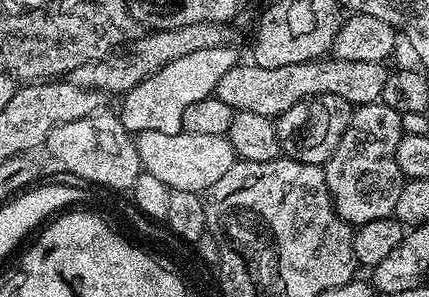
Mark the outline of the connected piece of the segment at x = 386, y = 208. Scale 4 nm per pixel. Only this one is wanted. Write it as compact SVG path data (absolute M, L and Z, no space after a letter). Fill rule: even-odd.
M381 102L360 104L351 111L348 130L324 166L326 187L340 219L351 226L394 215L404 177L396 162L396 146L403 136L400 114Z

